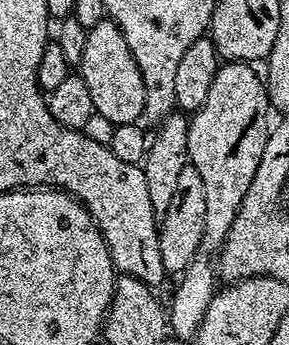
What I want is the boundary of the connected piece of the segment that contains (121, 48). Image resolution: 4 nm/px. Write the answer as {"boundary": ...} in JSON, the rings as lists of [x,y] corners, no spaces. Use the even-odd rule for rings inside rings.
{"boundary":[[[104,17],[88,28],[87,46],[83,49],[79,74],[83,81],[87,81],[91,105],[96,114],[107,117],[107,121],[115,125],[136,123],[141,119],[145,104],[143,77],[139,73],[139,65],[135,65],[135,57],[131,57],[131,49],[127,49],[127,41],[119,25],[112,19]]]}

